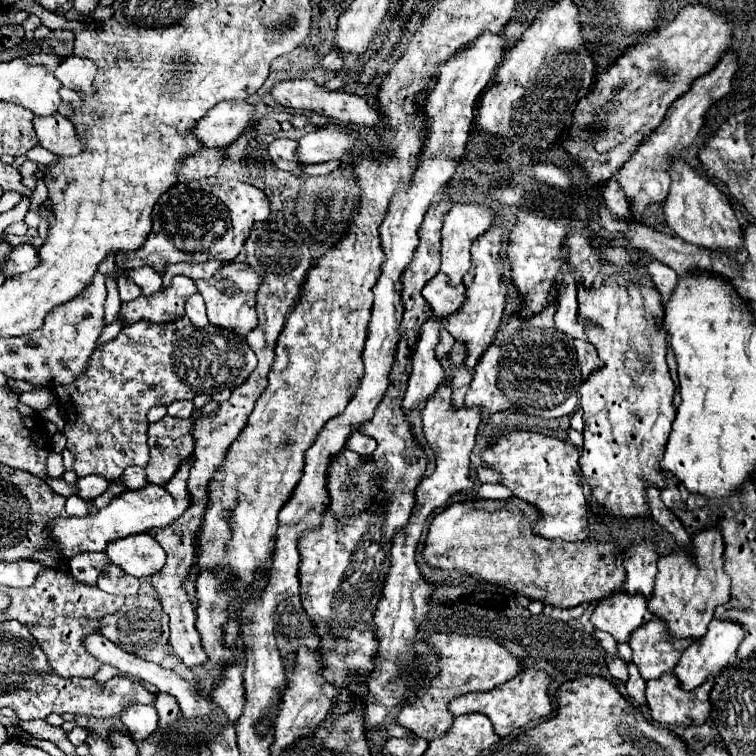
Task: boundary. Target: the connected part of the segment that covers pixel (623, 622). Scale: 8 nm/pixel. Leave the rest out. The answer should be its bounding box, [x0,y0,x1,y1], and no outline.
[590,592,654,642]

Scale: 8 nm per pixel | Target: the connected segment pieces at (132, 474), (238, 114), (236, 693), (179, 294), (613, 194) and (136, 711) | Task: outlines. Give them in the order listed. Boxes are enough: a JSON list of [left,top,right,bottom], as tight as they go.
[[114,466,146,490],[192,100,252,148],[212,664,244,722],[118,276,196,326],[602,178,630,218],[120,704,158,740]]

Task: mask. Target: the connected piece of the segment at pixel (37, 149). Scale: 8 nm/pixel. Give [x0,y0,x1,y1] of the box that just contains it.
[26,146,58,164]

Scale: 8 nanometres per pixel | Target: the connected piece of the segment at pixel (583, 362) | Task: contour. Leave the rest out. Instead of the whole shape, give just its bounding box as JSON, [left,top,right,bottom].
[574,340,600,378]

